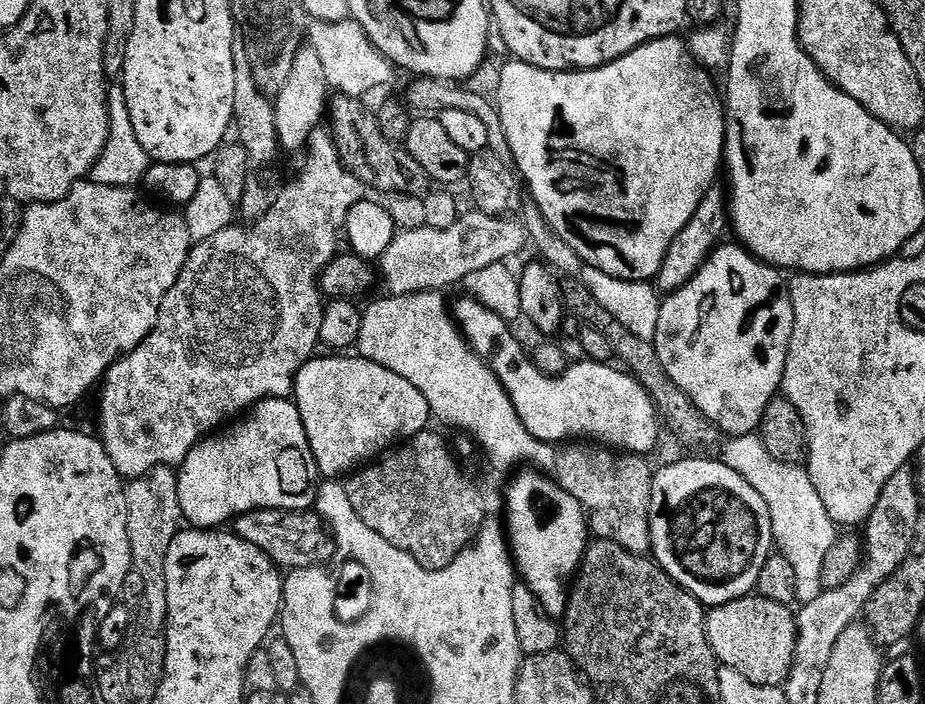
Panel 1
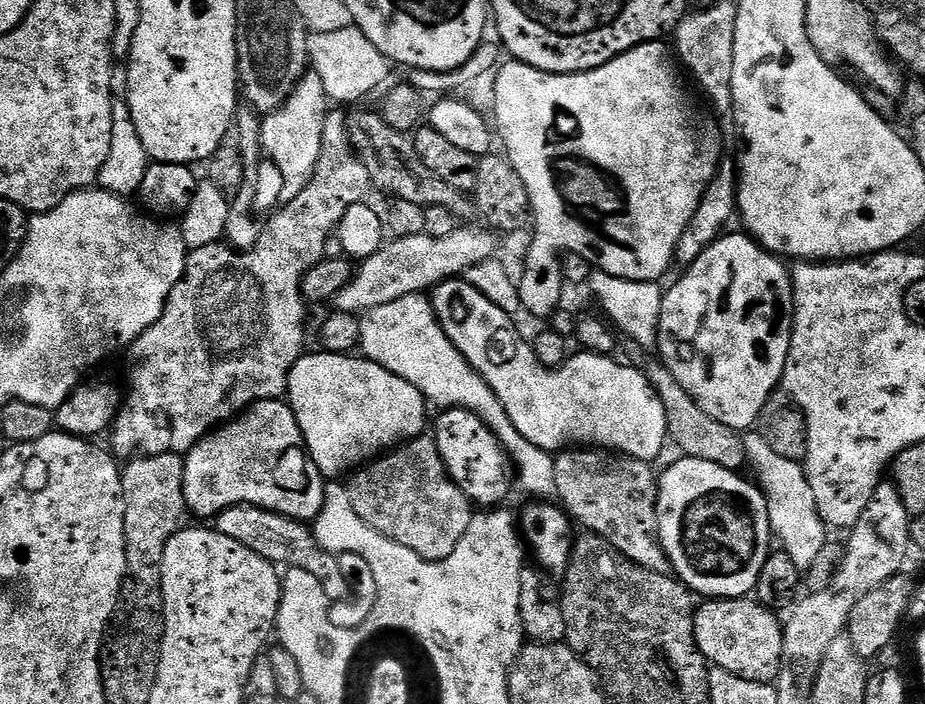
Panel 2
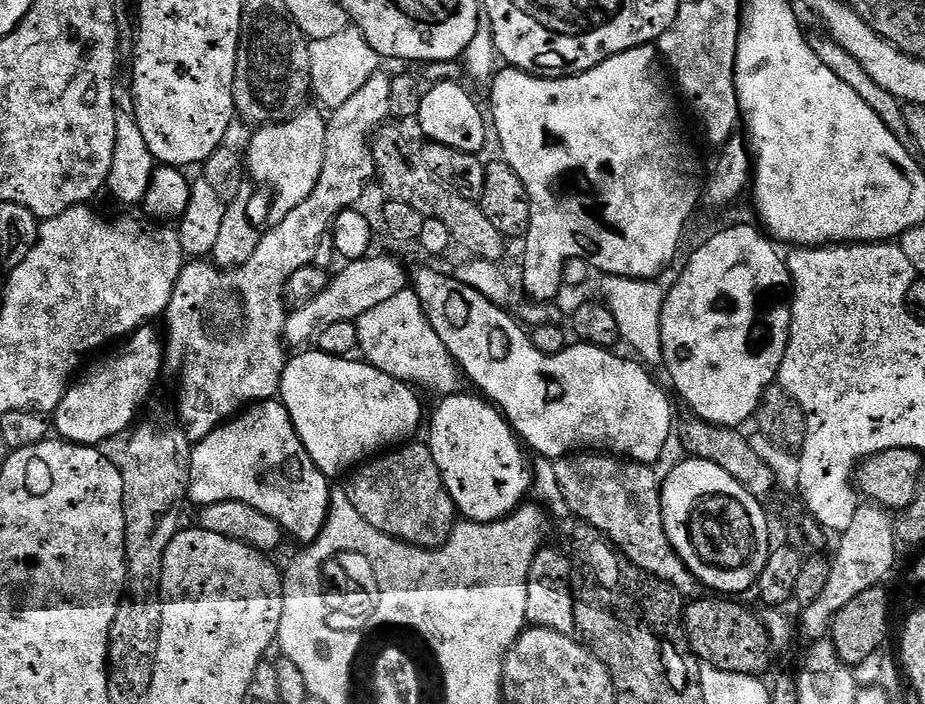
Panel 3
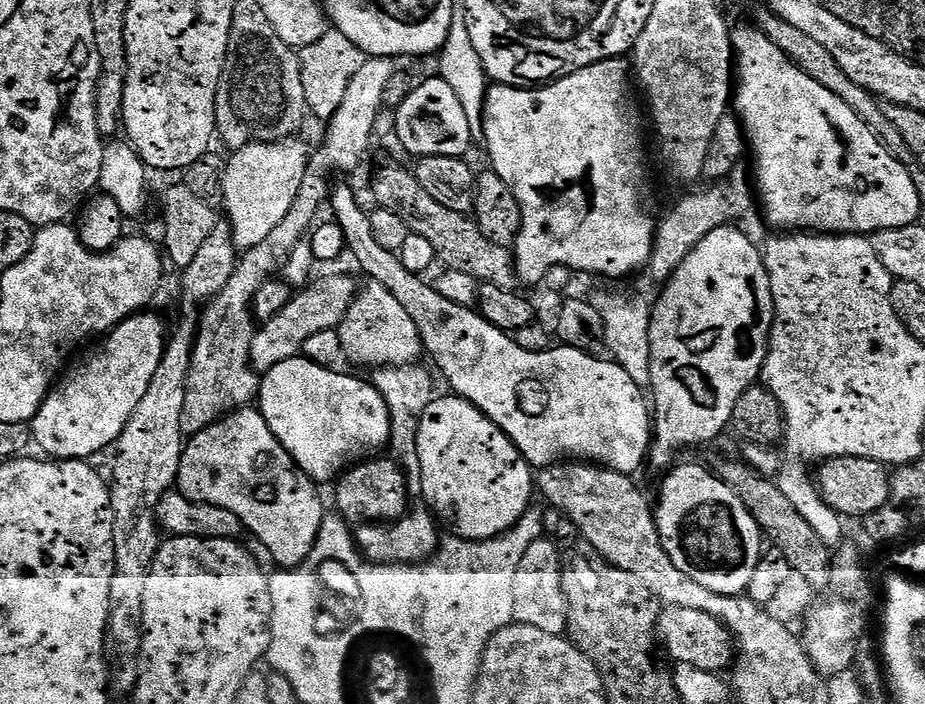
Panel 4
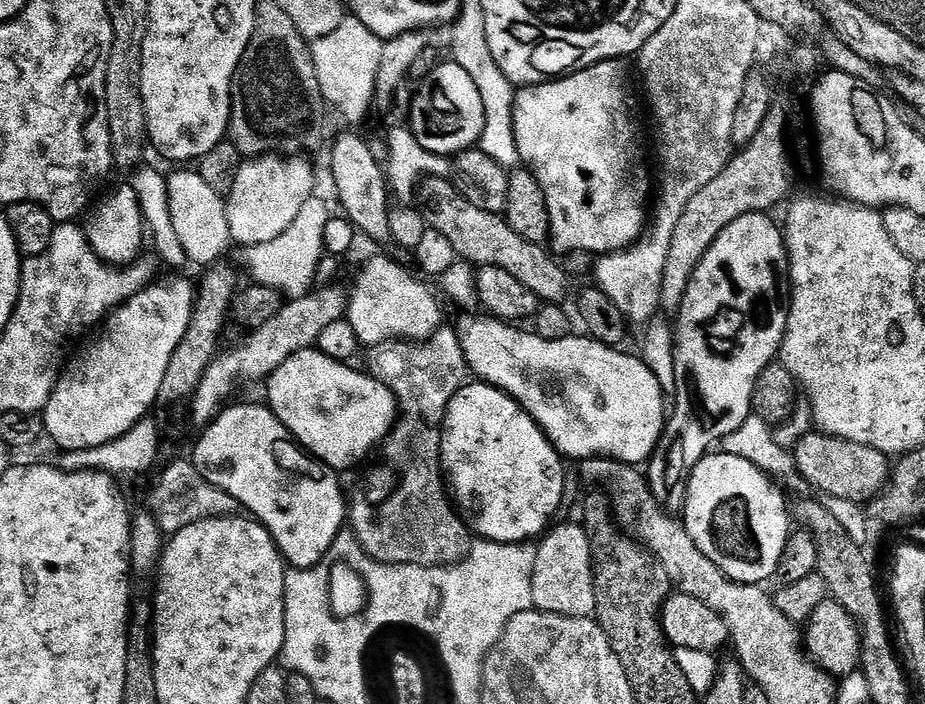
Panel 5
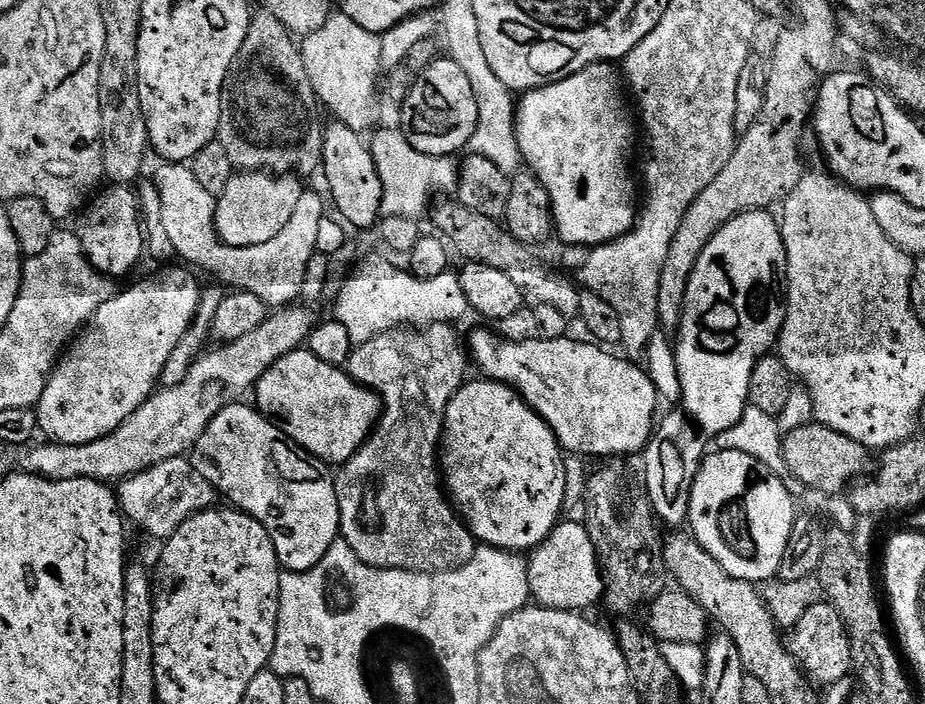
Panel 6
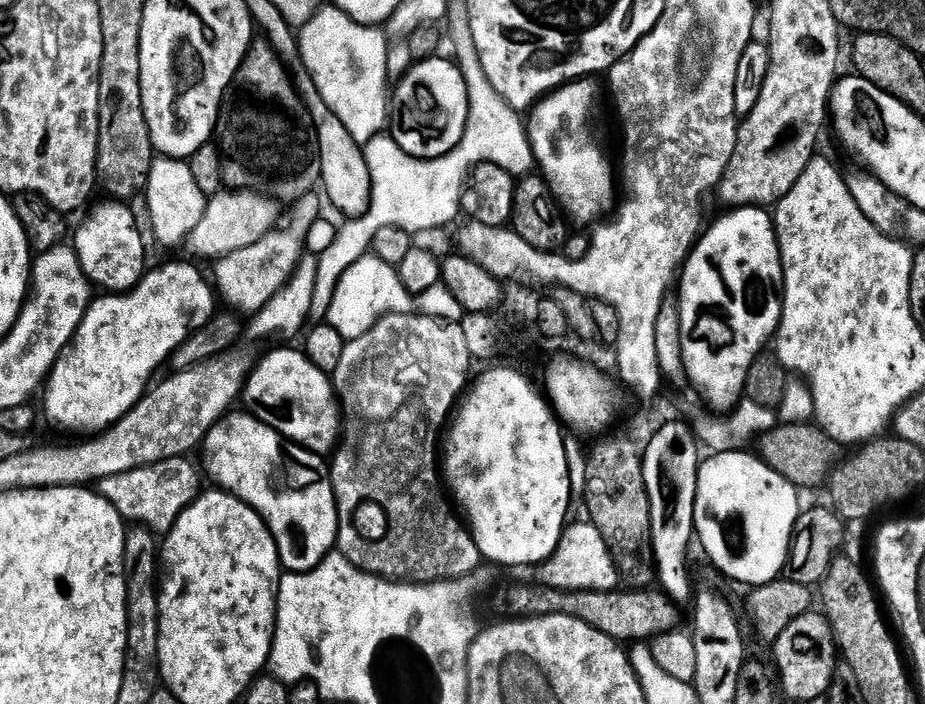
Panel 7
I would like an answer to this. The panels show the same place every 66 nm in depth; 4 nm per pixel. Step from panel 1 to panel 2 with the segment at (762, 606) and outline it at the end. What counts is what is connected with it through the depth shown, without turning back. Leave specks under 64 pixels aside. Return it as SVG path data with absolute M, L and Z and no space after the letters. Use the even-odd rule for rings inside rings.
M715 598L704 602L695 609L692 621L692 633L696 639L698 650L708 661L709 665L726 670L735 676L753 680L759 684L775 681L780 670L780 658L783 648L784 625L781 617L773 609L762 605L755 598L741 598L738 600L718 600Z

